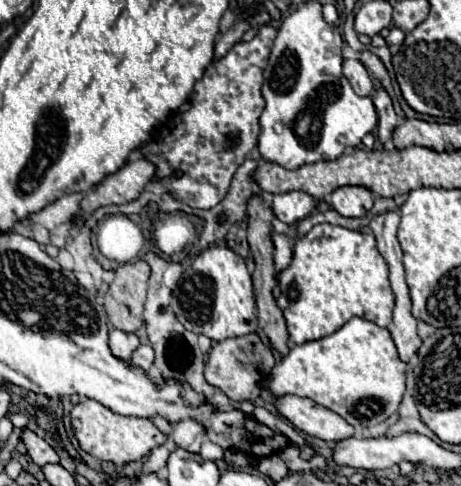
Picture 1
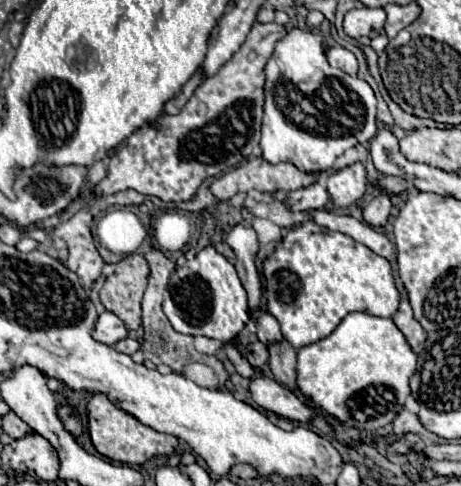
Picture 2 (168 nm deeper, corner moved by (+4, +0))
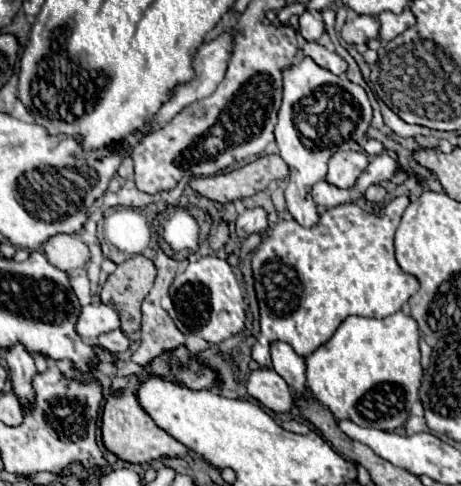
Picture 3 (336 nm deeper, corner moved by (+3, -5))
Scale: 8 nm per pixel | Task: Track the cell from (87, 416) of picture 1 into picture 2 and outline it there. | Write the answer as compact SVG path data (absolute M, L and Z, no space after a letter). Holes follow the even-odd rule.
M97 393L89 401L87 411L89 411L89 435L91 435L95 449L113 461L127 463L127 465L141 465L141 463L149 461L151 457L159 457L159 455L169 457L177 451L179 441L173 435L159 433L159 431L143 425L133 415L129 415L127 411L113 405L105 393Z

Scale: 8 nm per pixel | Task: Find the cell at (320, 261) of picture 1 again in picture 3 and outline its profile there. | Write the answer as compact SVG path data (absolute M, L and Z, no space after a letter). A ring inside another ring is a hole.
M406 196L394 198L384 206L380 216L362 210L358 204L342 204L326 210L320 216L320 224L314 228L304 228L296 220L278 222L270 230L270 236L260 242L252 260L254 286L260 306L260 334L269 340L261 339L257 347L270 349L274 340L282 340L288 342L298 356L308 356L318 346L328 342L336 328L352 314L386 318L398 312L420 286L414 276L400 270L394 258L394 232L408 204L410 200Z

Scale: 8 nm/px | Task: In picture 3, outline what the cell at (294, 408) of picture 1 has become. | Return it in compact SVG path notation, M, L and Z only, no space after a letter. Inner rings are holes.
M270 368L254 370L246 380L246 390L252 398L276 414L286 414L294 406L290 386Z

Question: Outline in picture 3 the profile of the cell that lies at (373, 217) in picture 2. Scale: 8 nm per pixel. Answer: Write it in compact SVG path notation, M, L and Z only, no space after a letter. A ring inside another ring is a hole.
M370 186L368 190L366 190L366 200L370 200L370 202L374 202L374 204L384 204L386 202L386 190L382 188L382 186Z

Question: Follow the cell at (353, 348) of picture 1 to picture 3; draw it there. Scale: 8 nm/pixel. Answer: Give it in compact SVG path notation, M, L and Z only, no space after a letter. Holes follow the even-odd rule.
M402 312L380 320L348 316L326 344L306 356L306 386L314 394L314 398L320 400L338 420L352 420L358 426L392 432L406 422L410 406L418 400L418 388L422 380L418 340L420 330L416 322Z

